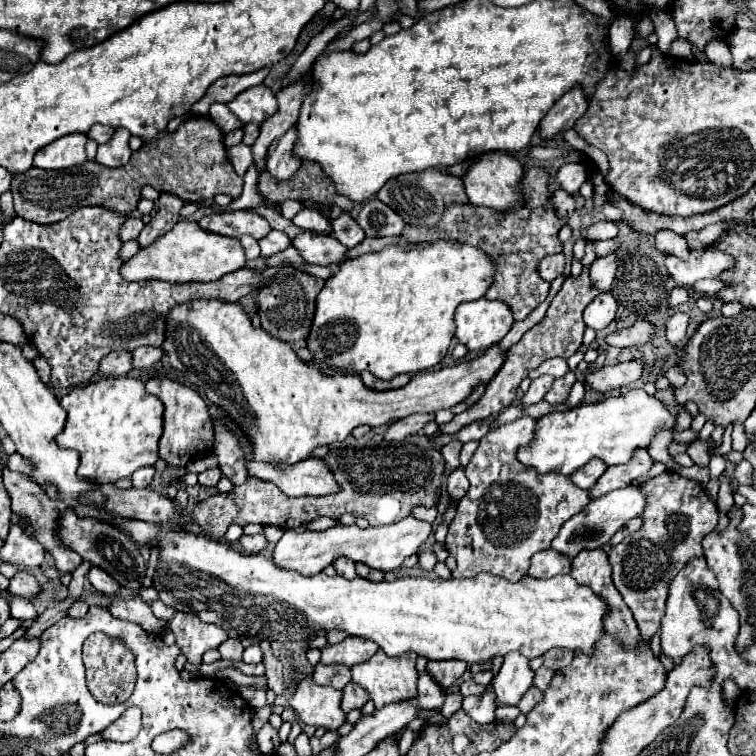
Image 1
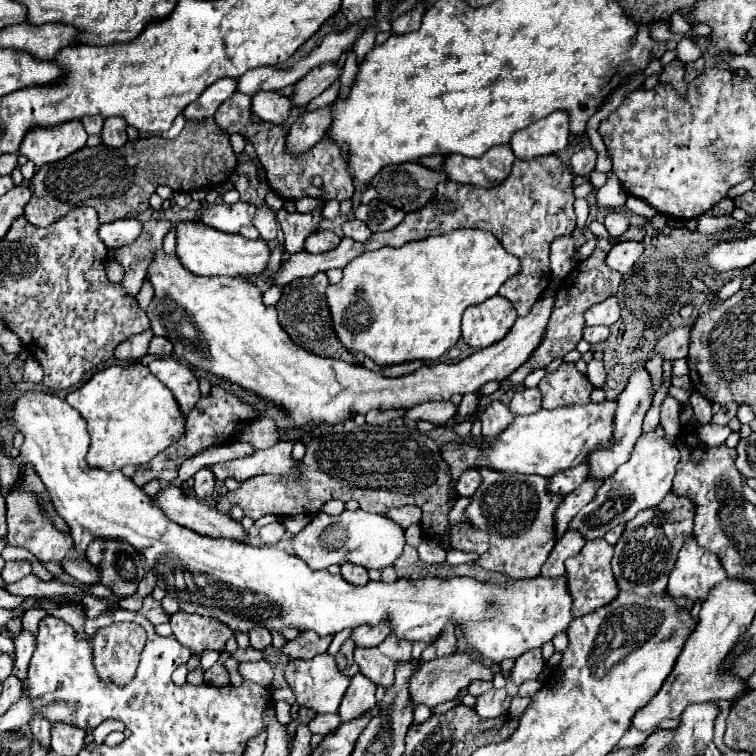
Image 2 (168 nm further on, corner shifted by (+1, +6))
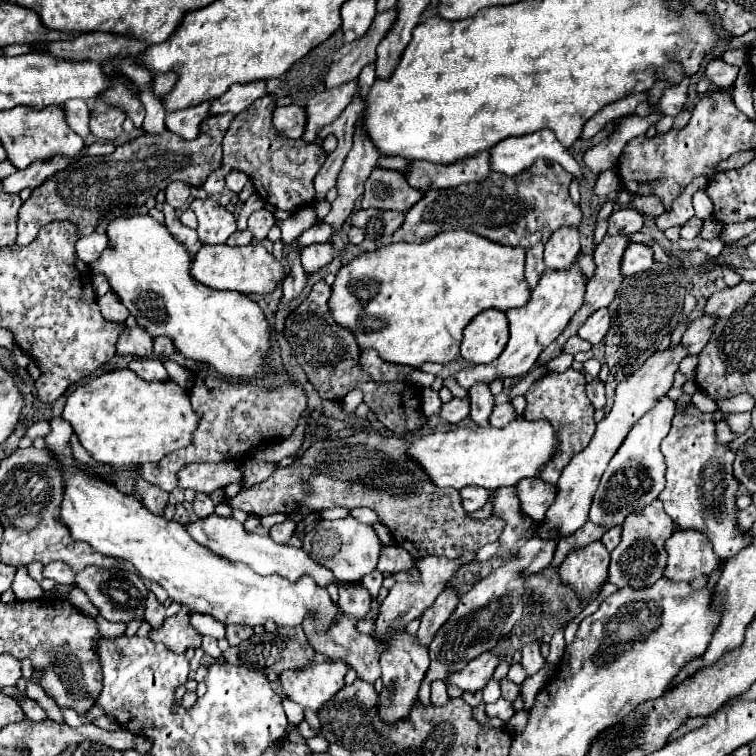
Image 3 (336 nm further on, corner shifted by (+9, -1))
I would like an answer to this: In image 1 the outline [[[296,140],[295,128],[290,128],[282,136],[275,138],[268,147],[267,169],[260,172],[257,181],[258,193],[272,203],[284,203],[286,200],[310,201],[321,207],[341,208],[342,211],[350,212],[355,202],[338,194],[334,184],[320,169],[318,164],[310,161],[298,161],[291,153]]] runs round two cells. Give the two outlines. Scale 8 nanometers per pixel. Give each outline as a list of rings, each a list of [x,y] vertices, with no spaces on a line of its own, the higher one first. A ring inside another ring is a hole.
[[[290,128],[282,136],[275,138],[268,147],[266,171],[279,182],[294,177],[294,173],[300,168],[301,161],[293,158],[291,153],[295,140],[295,128]]]
[[[301,161],[300,168],[289,180],[279,182],[269,172],[263,170],[257,181],[258,193],[272,203],[284,203],[286,200],[310,201],[321,207],[341,208],[350,212],[355,202],[338,194],[334,184],[320,169],[318,164]]]

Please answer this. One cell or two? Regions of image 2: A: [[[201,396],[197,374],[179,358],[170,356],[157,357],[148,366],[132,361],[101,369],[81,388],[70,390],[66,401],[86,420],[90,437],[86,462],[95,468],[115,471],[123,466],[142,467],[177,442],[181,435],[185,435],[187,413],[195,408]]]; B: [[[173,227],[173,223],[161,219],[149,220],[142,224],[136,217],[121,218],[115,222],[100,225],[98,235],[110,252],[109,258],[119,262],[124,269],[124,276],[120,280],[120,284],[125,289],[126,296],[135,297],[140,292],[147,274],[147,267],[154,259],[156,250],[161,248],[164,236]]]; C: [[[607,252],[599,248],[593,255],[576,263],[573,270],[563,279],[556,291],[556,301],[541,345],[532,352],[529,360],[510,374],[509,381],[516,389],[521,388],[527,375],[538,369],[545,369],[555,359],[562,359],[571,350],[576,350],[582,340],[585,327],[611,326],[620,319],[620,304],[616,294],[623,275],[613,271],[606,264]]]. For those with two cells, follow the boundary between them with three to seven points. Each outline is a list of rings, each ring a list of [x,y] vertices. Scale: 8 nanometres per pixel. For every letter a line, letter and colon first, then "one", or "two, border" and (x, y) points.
A: two, border (148, 366), (148, 369), (170, 391), (178, 406), (186, 414)
B: two, border (142, 224), (139, 235), (131, 243), (121, 245), (110, 252)
C: two, border (615, 296), (612, 295), (594, 303), (584, 312), (583, 318), (586, 326)

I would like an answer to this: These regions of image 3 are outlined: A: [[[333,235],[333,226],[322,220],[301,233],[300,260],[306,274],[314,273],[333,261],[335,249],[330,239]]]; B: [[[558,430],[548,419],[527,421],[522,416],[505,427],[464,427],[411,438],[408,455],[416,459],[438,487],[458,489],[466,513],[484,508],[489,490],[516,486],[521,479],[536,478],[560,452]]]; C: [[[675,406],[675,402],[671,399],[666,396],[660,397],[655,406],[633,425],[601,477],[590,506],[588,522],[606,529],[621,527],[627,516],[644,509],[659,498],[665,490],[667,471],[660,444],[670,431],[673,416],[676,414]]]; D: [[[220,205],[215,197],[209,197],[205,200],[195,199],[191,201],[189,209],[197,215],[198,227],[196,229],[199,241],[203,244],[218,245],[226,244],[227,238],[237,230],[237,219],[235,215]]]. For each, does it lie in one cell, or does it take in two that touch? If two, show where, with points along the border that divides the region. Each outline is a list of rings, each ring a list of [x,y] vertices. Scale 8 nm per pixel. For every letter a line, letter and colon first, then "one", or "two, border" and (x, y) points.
A: two, border (330, 241), (309, 243), (302, 248)
B: two, border (459, 490), (468, 485), (478, 485), (488, 490)
C: one
D: one

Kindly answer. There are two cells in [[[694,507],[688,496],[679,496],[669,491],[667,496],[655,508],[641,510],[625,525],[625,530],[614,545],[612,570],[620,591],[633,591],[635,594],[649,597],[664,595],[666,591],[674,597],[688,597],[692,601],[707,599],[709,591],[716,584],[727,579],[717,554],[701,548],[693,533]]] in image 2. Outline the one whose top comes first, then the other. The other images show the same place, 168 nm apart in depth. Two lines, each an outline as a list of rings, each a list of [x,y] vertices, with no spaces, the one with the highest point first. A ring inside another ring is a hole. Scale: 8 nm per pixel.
[[[669,491],[655,508],[638,512],[625,525],[624,532],[614,545],[612,570],[620,591],[633,591],[643,597],[664,595],[679,549],[694,535],[693,527],[693,501],[673,491]]]
[[[691,535],[679,549],[666,591],[674,598],[684,596],[692,601],[704,601],[709,591],[725,579],[726,571],[717,554],[701,548]]]

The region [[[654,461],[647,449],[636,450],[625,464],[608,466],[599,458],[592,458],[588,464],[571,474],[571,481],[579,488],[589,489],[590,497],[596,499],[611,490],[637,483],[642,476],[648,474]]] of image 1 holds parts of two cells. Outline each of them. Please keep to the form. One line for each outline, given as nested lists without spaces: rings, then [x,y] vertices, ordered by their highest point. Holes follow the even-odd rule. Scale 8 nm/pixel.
[[[647,449],[636,450],[636,453],[625,464],[608,466],[608,469],[598,482],[594,483],[589,489],[592,499],[600,498],[611,490],[629,486],[631,483],[637,483],[642,476],[646,476],[654,464],[654,459],[648,453]]]
[[[592,458],[588,464],[571,474],[571,481],[574,481],[574,485],[579,488],[590,489],[607,469],[608,465],[605,462],[599,461],[599,458]]]

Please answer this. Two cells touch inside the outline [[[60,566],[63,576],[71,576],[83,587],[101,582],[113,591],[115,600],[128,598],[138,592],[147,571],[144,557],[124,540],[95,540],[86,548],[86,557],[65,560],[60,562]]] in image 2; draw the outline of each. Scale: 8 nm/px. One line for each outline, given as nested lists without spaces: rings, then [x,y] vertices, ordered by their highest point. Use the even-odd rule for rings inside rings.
[[[95,540],[86,548],[87,560],[100,572],[100,582],[113,591],[115,600],[138,592],[147,567],[139,555],[124,540]]]
[[[87,557],[60,562],[63,576],[71,576],[77,580],[83,587],[88,587],[93,583],[100,582],[100,572],[93,564],[87,560]]]

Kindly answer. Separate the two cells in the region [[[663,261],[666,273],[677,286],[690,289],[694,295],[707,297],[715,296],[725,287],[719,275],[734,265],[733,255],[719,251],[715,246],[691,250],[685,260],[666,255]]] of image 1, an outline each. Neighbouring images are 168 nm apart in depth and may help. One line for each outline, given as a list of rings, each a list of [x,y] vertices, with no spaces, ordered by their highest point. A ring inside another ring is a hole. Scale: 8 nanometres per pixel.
[[[715,246],[691,250],[685,260],[666,255],[663,261],[670,280],[686,289],[700,279],[719,277],[720,273],[725,273],[734,265],[733,255],[719,251]]]
[[[719,277],[713,279],[700,279],[692,284],[690,291],[692,294],[706,295],[707,297],[713,297],[715,294],[725,287],[725,283],[719,280]]]

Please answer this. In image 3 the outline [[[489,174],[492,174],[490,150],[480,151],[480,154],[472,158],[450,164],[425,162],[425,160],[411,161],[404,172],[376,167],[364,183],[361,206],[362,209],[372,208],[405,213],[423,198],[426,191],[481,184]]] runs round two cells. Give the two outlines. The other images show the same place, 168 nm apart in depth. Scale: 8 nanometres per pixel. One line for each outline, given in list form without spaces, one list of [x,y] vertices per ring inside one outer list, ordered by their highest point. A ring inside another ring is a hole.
[[[490,150],[480,151],[472,158],[450,164],[411,161],[404,174],[411,187],[422,192],[481,184],[492,174]]]
[[[376,167],[364,183],[362,209],[405,213],[423,198],[424,192],[411,187],[402,171]]]

